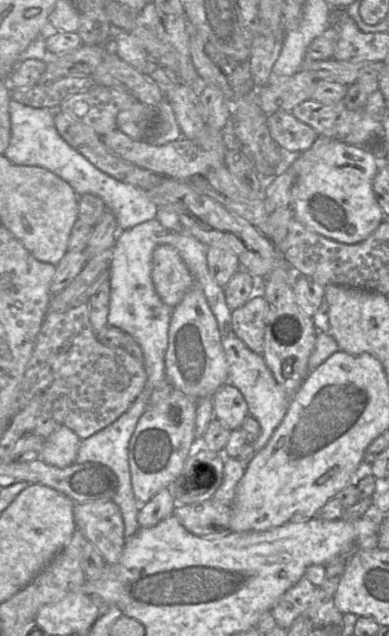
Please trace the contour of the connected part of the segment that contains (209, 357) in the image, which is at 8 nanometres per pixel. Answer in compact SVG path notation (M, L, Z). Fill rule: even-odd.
M196 281L180 303L172 309L165 365L166 378L173 388L195 400L212 397L219 388L229 382L228 363L221 344L218 323L203 288Z

